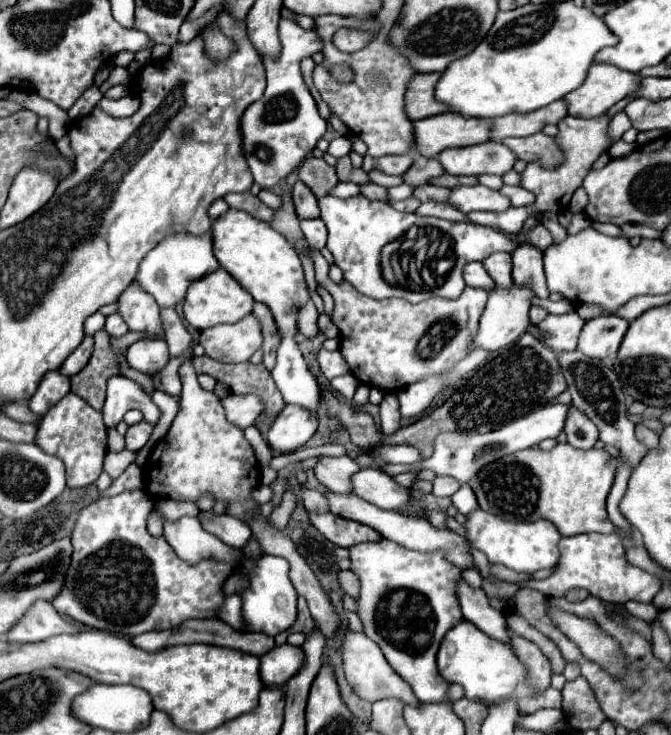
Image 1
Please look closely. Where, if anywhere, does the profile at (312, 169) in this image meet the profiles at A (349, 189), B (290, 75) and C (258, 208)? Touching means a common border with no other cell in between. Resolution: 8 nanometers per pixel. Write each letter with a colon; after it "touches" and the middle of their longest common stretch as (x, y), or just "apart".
A: touches (333, 188)
B: touches (303, 160)
C: apart

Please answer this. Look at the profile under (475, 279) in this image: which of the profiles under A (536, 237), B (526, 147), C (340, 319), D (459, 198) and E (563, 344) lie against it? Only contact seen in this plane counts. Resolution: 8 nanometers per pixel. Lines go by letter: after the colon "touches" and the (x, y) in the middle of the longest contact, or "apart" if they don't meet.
A: apart
B: apart
C: touches (477, 287)
D: apart
E: apart

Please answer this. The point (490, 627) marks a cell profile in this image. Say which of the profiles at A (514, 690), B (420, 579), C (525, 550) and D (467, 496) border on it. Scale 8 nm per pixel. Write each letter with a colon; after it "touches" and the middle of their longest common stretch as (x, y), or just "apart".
A: touches (486, 633)
B: touches (458, 600)
C: apart
D: apart

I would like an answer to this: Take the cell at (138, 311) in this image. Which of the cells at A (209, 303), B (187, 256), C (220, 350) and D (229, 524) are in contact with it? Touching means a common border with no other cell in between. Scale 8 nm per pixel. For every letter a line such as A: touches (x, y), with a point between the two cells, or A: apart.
A: apart
B: touches (147, 292)
C: apart
D: apart

